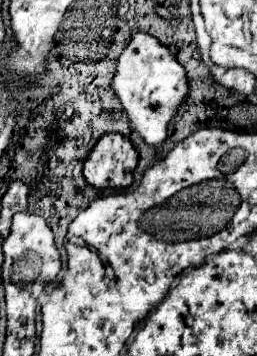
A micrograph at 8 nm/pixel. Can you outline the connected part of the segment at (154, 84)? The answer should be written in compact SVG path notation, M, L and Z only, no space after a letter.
M136 33L118 59L118 69L112 79L112 91L122 103L132 127L151 146L161 145L167 138L167 127L172 115L188 95L188 81L184 67L156 37Z

